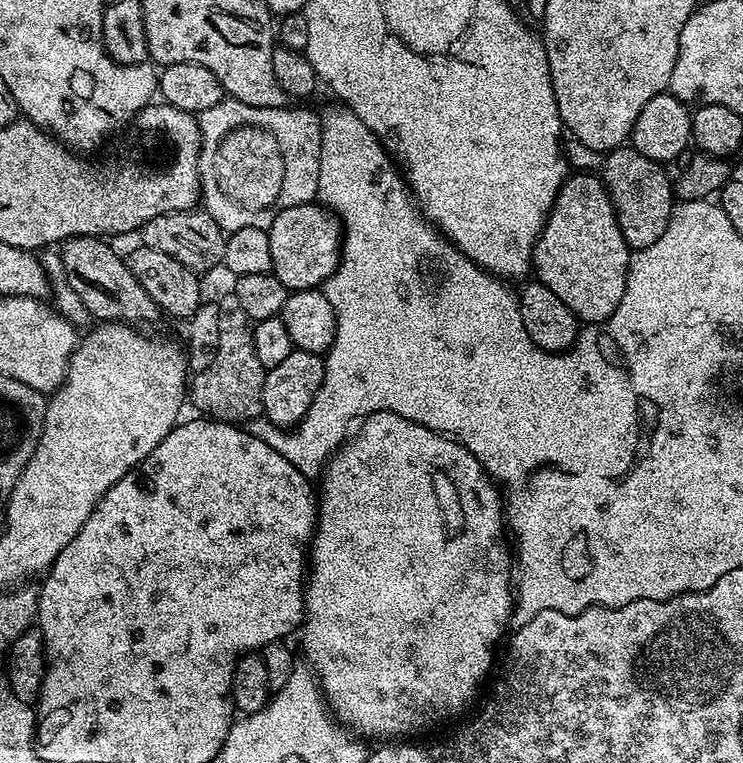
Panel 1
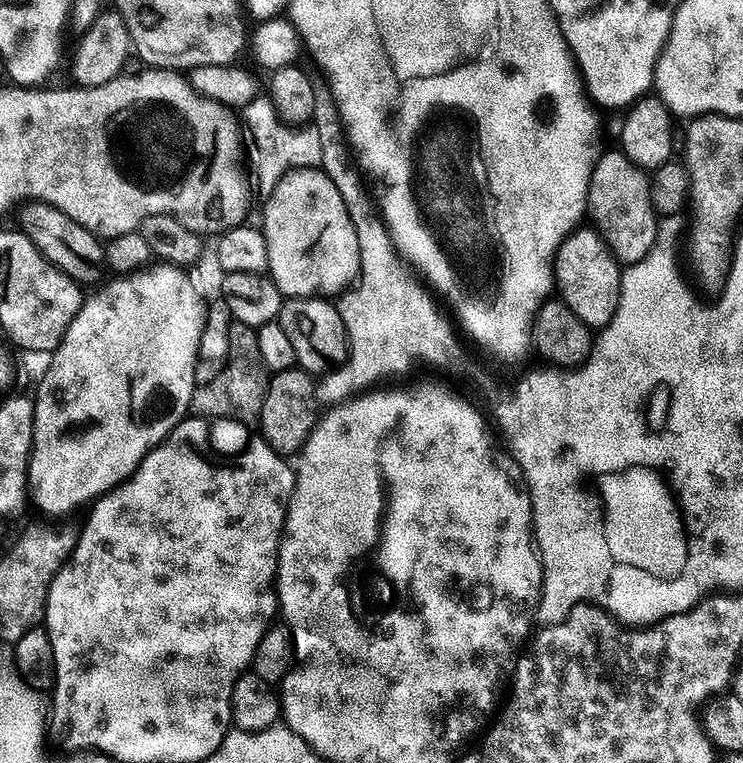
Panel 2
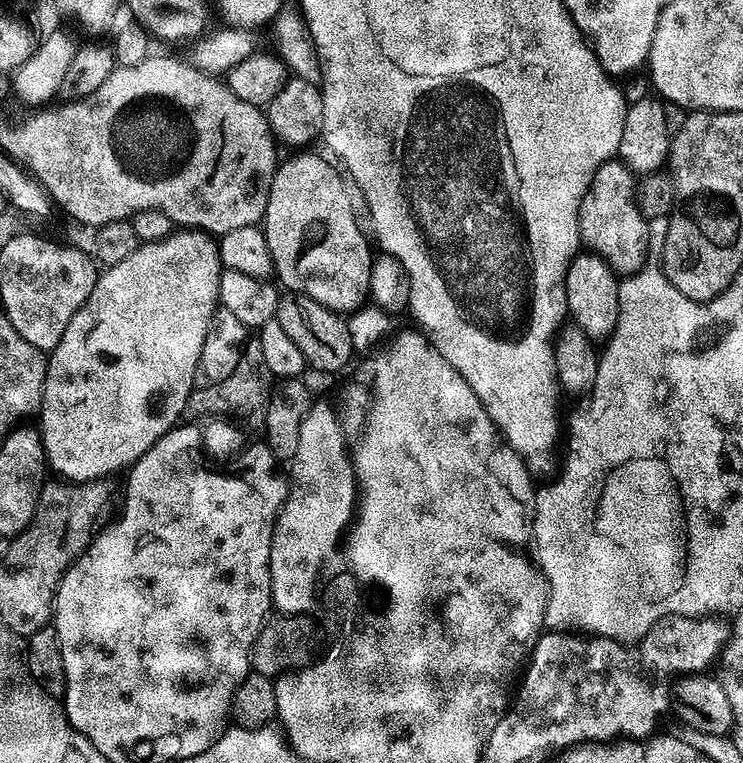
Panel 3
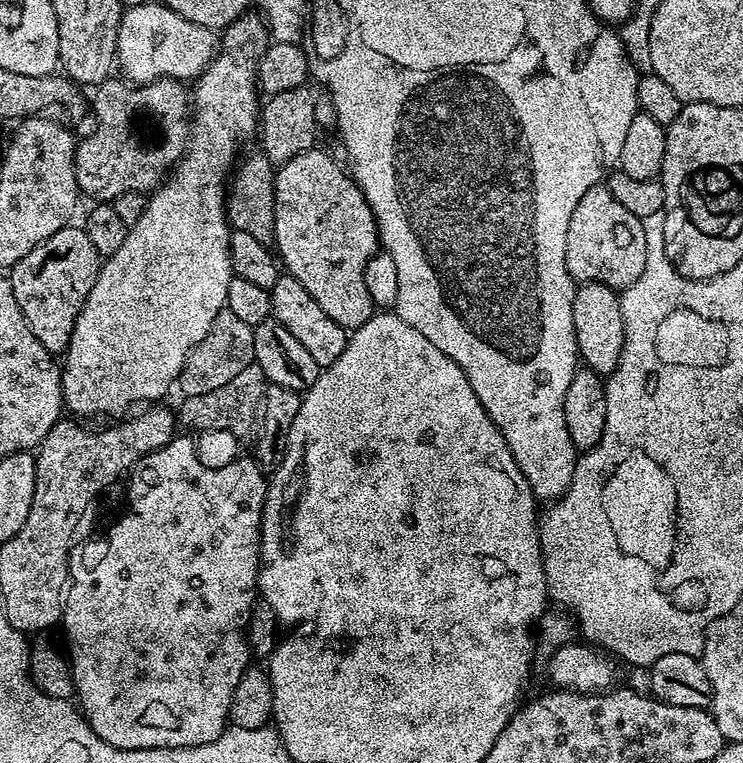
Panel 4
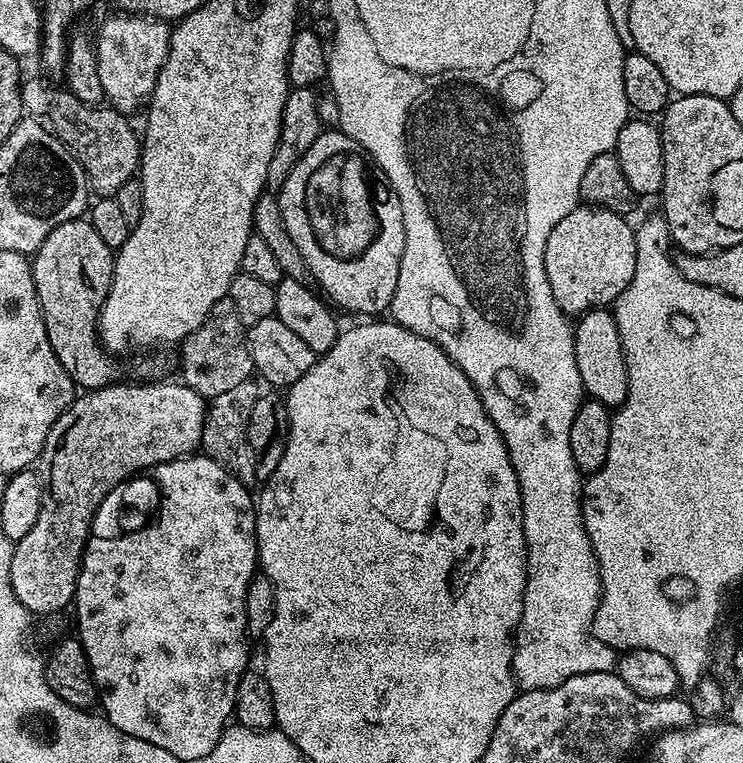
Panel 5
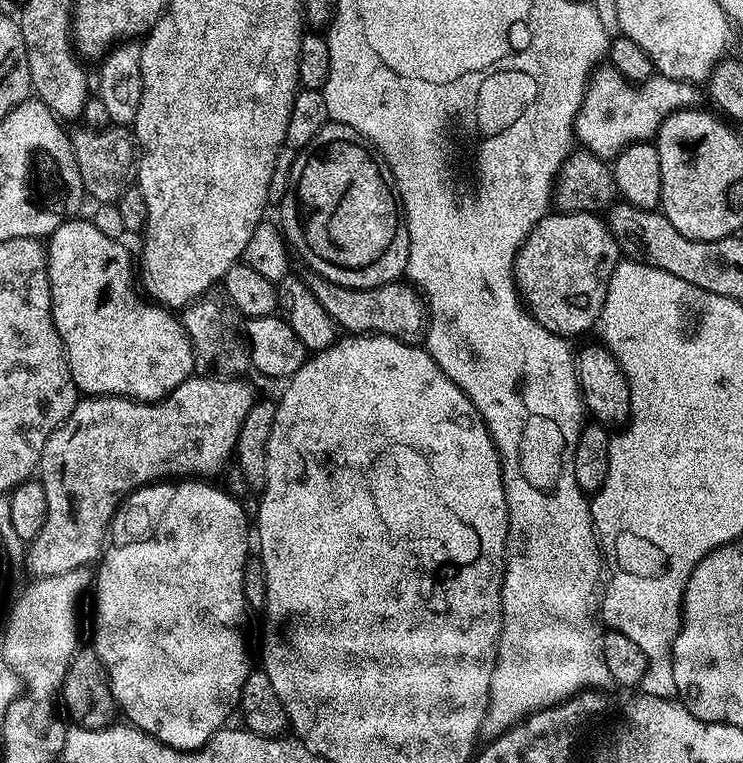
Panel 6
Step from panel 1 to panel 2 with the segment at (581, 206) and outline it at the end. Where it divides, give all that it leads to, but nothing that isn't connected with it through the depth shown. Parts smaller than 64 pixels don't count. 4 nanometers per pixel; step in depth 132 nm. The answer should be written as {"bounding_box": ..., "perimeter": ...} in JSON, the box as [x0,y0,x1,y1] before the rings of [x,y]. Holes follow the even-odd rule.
{"bounding_box":[552,226,622,330],"perimeter":[[[577,226],[573,229],[556,250],[552,262],[554,288],[559,299],[570,306],[570,310],[574,310],[574,314],[578,314],[584,324],[593,330],[599,330],[607,326],[618,310],[622,268],[599,231],[592,226],[584,227]]]}

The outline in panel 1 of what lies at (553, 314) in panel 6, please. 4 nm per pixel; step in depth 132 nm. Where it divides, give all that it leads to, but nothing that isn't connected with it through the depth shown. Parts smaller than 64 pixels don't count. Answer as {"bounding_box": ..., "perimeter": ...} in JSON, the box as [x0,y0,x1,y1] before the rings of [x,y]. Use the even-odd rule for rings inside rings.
{"bounding_box":[602,146,674,250],"perimeter":[[[631,146],[614,148],[603,157],[602,179],[629,249],[639,250],[658,242],[658,238],[662,238],[662,230],[666,230],[670,222],[674,207],[674,184],[670,176],[668,180],[664,168],[661,161],[646,158],[646,154]]]}

